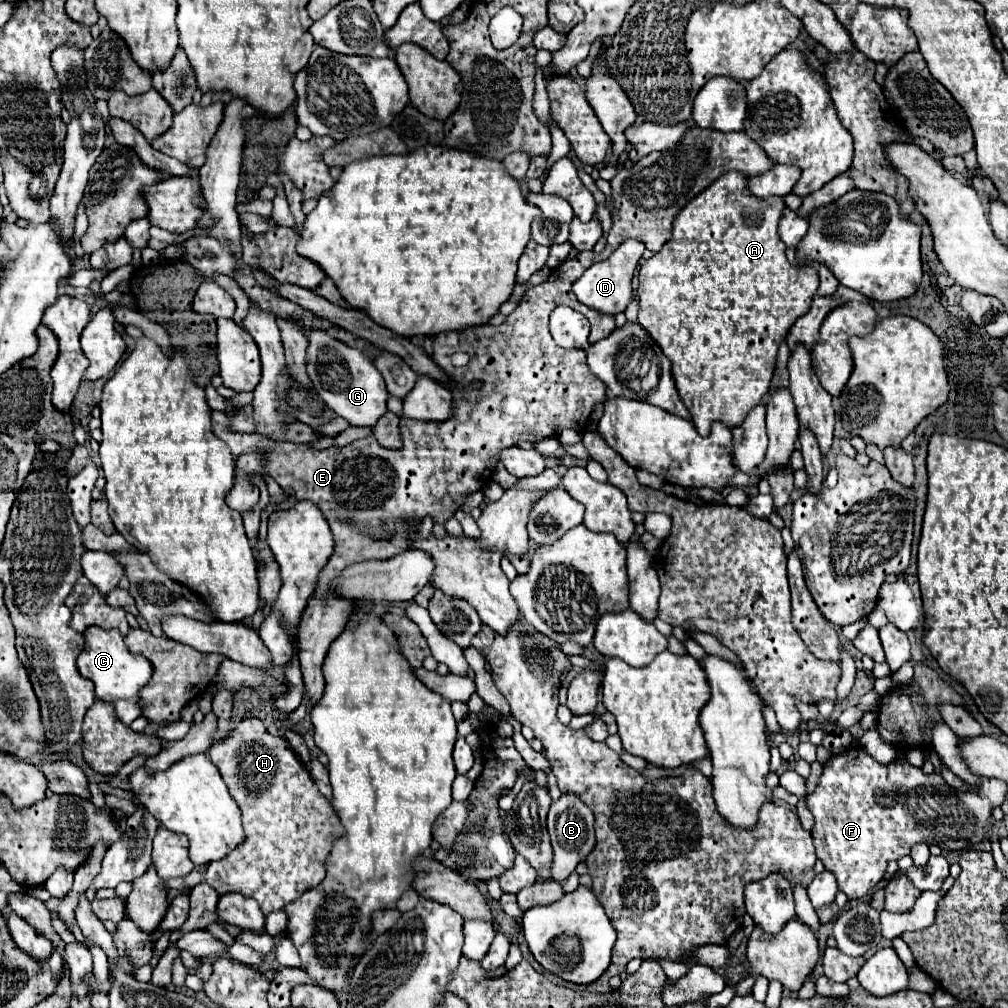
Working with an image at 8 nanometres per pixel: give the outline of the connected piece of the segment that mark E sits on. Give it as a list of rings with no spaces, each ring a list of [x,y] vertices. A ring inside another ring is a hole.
[[[581,254],[581,258],[567,258],[561,266],[557,266],[555,270],[551,270],[551,274],[559,274],[559,278],[553,276],[553,278],[549,278],[549,280],[545,280],[545,282],[533,286],[533,288],[529,288],[529,290],[525,292],[525,296],[519,300],[517,308],[515,308],[515,310],[505,318],[505,322],[499,324],[499,326],[471,326],[471,328],[465,328],[465,330],[459,330],[459,332],[457,332],[457,330],[451,330],[451,332],[439,332],[437,336],[433,336],[433,362],[435,362],[437,366],[441,366],[441,370],[443,370],[443,372],[447,374],[447,378],[451,380],[453,414],[449,416],[449,420],[443,420],[443,422],[423,422],[423,420],[409,420],[409,418],[403,418],[401,424],[399,424],[399,432],[401,432],[401,440],[403,440],[403,446],[401,446],[401,448],[395,448],[395,450],[383,448],[383,446],[377,442],[377,438],[375,438],[373,434],[367,436],[367,438],[363,438],[363,440],[355,440],[355,442],[351,442],[351,444],[347,444],[347,446],[331,446],[331,448],[325,448],[325,450],[315,450],[315,448],[311,448],[309,444],[273,442],[271,438],[265,438],[263,434],[255,434],[255,432],[253,432],[253,434],[243,434],[243,436],[241,436],[241,434],[229,434],[229,430],[225,430],[225,418],[221,418],[221,414],[217,414],[217,412],[211,412],[215,436],[221,438],[225,444],[231,446],[231,452],[233,452],[235,458],[241,456],[241,454],[245,454],[249,448],[259,446],[259,448],[263,450],[263,456],[265,456],[265,464],[263,464],[263,466],[265,466],[265,474],[271,476],[283,490],[289,490],[297,500],[313,500],[313,502],[317,504],[317,508],[323,512],[323,516],[325,516],[325,520],[329,522],[329,526],[331,526],[331,532],[333,532],[333,538],[335,538],[335,550],[333,550],[333,556],[329,558],[329,562],[325,564],[325,568],[323,568],[321,574],[319,574],[319,584],[317,584],[313,596],[309,598],[309,604],[307,604],[307,608],[305,608],[305,612],[303,612],[303,618],[301,618],[301,622],[299,622],[299,628],[297,628],[299,662],[301,662],[303,682],[305,682],[307,694],[309,694],[309,698],[311,698],[311,704],[319,702],[319,698],[323,696],[325,680],[323,680],[321,668],[323,668],[323,660],[325,660],[325,656],[327,656],[329,644],[343,632],[343,628],[345,628],[345,624],[347,624],[347,620],[349,620],[349,616],[351,616],[351,612],[353,612],[353,608],[355,608],[355,600],[343,598],[343,596],[339,596],[339,594],[331,588],[333,578],[337,578],[337,576],[339,576],[347,566],[351,566],[351,564],[359,564],[359,562],[367,562],[367,560],[389,560],[389,558],[397,556],[399,552],[409,550],[409,546],[413,544],[413,540],[411,540],[413,528],[415,528],[423,518],[429,516],[433,522],[445,524],[449,518],[453,518],[453,514],[455,514],[457,508],[463,504],[463,500],[465,500],[467,494],[471,494],[471,492],[475,492],[475,490],[481,490],[481,488],[489,482],[487,478],[491,478],[491,474],[493,474],[493,470],[495,470],[497,454],[499,454],[501,448],[513,446],[513,444],[517,444],[517,442],[521,442],[521,440],[537,442],[537,440],[543,440],[543,438],[549,438],[549,436],[551,436],[551,438],[557,438],[557,434],[559,434],[561,430],[565,430],[565,428],[571,428],[571,430],[577,430],[577,432],[585,432],[587,420],[589,420],[593,408],[595,408],[597,404],[603,404],[603,402],[607,400],[607,396],[605,396],[605,384],[603,384],[595,374],[591,374],[591,370],[587,368],[585,350],[581,350],[581,348],[569,348],[569,350],[567,350],[567,348],[561,348],[561,346],[555,344],[555,340],[553,340],[553,336],[551,336],[551,332],[549,332],[549,314],[551,314],[557,306],[561,306],[561,304],[563,304],[563,306],[569,306],[569,308],[573,308],[573,310],[577,310],[577,312],[581,312],[581,314],[585,314],[585,318],[589,320],[589,324],[591,325],[589,344],[593,344],[593,342],[605,338],[605,334],[611,334],[611,332],[613,332],[613,328],[615,328],[615,316],[601,314],[601,312],[597,312],[597,310],[589,310],[589,308],[587,308],[585,304],[581,304],[581,302],[577,300],[577,296],[571,292],[571,284],[573,284],[577,278],[581,278],[581,274],[583,274],[591,264],[593,264],[593,256],[591,256],[591,254]],[[455,352],[465,352],[465,354],[469,354],[469,362],[467,362],[465,366],[455,366],[455,364],[451,362],[451,356],[453,356]],[[473,380],[481,380],[481,382],[485,384],[483,390],[479,390],[479,392],[469,390],[469,384],[471,384]],[[375,532],[381,532],[383,536],[377,538]]]

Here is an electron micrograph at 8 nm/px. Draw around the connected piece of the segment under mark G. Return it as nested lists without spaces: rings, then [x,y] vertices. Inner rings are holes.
[[[309,330],[307,338],[307,376],[313,382],[319,398],[349,424],[373,428],[377,424],[377,418],[381,418],[381,414],[385,414],[387,410],[387,388],[381,372],[363,354],[363,350],[357,350],[333,338],[327,330]],[[329,354],[333,354],[333,358],[329,358]]]

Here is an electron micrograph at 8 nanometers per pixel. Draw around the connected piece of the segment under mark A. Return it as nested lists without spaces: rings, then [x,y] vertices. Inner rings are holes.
[[[731,170],[727,174],[723,174],[721,178],[717,178],[709,188],[705,188],[701,194],[697,194],[693,200],[689,200],[675,216],[673,220],[673,236],[671,240],[663,246],[661,252],[653,254],[649,260],[645,260],[639,268],[639,288],[637,288],[637,300],[639,300],[639,322],[641,326],[645,326],[649,330],[649,334],[653,336],[653,340],[661,346],[663,354],[671,360],[671,370],[673,370],[673,380],[675,386],[679,390],[681,400],[685,402],[693,424],[697,426],[699,434],[705,436],[709,434],[709,428],[715,420],[721,420],[725,424],[733,424],[739,426],[745,418],[745,414],[757,404],[761,402],[761,398],[769,392],[771,388],[771,378],[773,378],[773,366],[775,366],[775,358],[777,358],[777,348],[781,344],[781,340],[785,338],[785,334],[789,332],[789,328],[793,326],[793,322],[805,314],[805,310],[809,310],[809,302],[813,300],[817,286],[819,286],[819,274],[813,266],[793,266],[789,264],[787,256],[785,256],[785,246],[779,238],[777,226],[779,220],[783,218],[785,212],[785,200],[781,196],[773,196],[767,200],[761,200],[757,196],[753,196],[749,192],[747,186],[749,178],[737,170]]]

